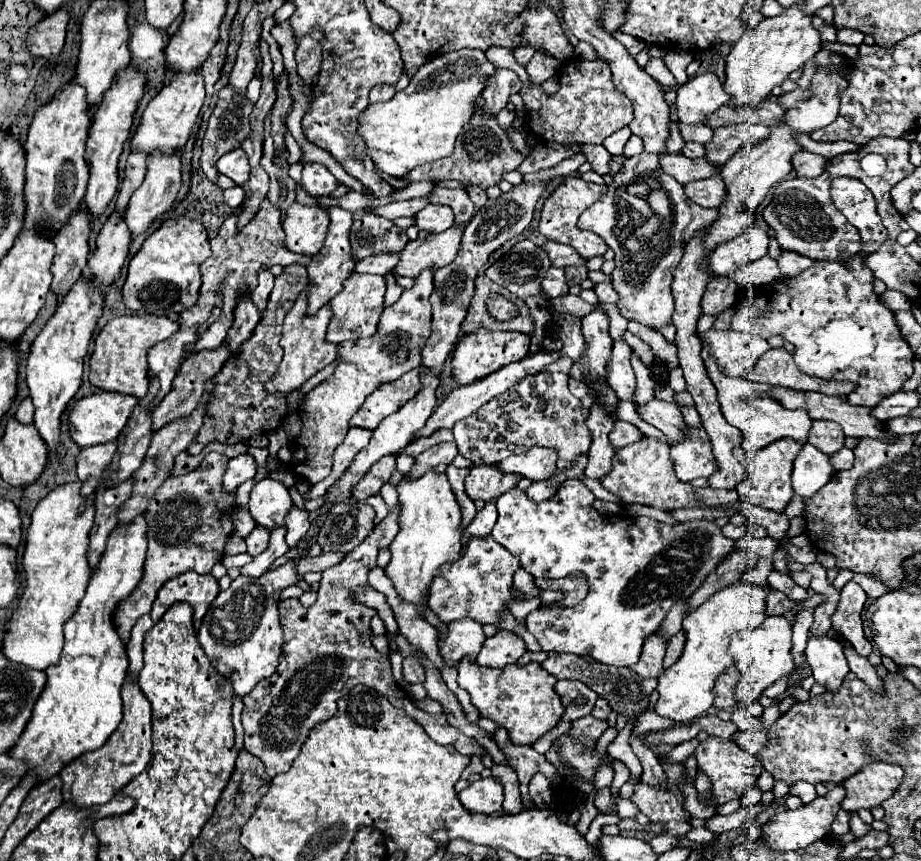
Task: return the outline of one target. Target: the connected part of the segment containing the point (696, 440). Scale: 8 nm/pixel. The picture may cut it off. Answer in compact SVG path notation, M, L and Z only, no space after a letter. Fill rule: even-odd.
M686 427L684 441L670 447L670 459L680 481L710 477L718 469L710 439L702 427Z

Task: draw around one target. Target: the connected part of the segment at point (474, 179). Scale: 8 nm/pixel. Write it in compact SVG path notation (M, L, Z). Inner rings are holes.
M478 97L474 99L474 115L470 117L468 125L464 125L464 133L458 135L456 145L454 145L454 153L448 157L442 157L434 163L424 163L420 167L416 167L410 175L406 175L408 181L446 181L446 179L456 179L462 183L470 183L470 185L478 185L482 189L488 189L492 185L496 185L502 175L506 171L514 171L526 157L512 147L508 133L498 125L496 117L486 115L484 113L484 99ZM474 155L490 155L484 159L474 159Z

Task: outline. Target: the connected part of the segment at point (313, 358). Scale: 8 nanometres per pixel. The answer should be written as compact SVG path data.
M302 291L302 295L296 299L294 307L290 309L290 313L284 319L284 331L282 331L282 339L280 339L280 345L284 349L284 359L278 365L278 371L274 373L274 377L264 385L268 395L272 395L276 391L282 395L292 393L302 383L306 383L312 375L316 375L318 371L322 371L326 365L330 365L336 359L336 345L324 341L324 333L330 323L330 307L324 305L312 317L306 315L306 307L308 307L306 291Z

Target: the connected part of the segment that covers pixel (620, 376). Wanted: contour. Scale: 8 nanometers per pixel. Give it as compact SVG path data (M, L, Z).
M616 341L612 349L612 361L608 371L608 383L618 393L618 399L622 401L634 401L636 391L636 377L630 367L630 355L632 349L626 341Z

